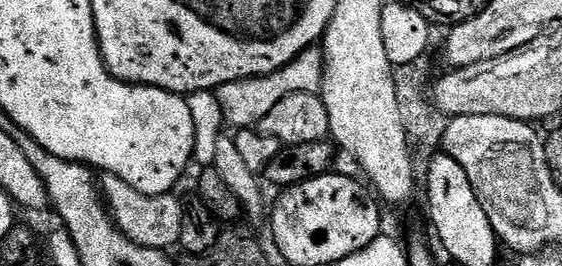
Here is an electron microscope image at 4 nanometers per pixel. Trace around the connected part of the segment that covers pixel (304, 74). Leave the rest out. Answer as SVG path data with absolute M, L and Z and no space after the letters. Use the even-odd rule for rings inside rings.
M318 47L299 53L295 61L289 61L283 69L263 77L248 77L244 81L224 83L216 91L216 98L222 112L222 120L231 130L248 129L257 126L284 99L293 93L318 93L322 88L322 50Z

